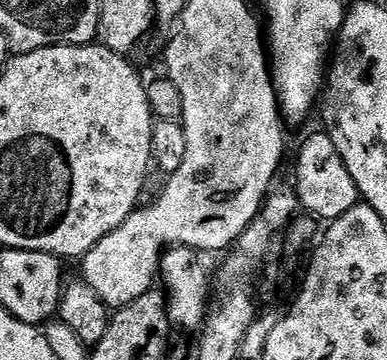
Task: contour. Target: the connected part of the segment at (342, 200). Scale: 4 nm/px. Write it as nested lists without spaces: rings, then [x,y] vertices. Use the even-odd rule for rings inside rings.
[[[324,132],[311,135],[298,148],[291,186],[296,193],[298,207],[314,219],[322,218],[322,223],[325,224],[343,216],[343,212],[351,212],[351,208],[359,204],[355,180],[351,180],[351,172],[347,172],[347,164],[343,164],[343,156],[339,156],[335,144],[331,144],[331,136]]]

